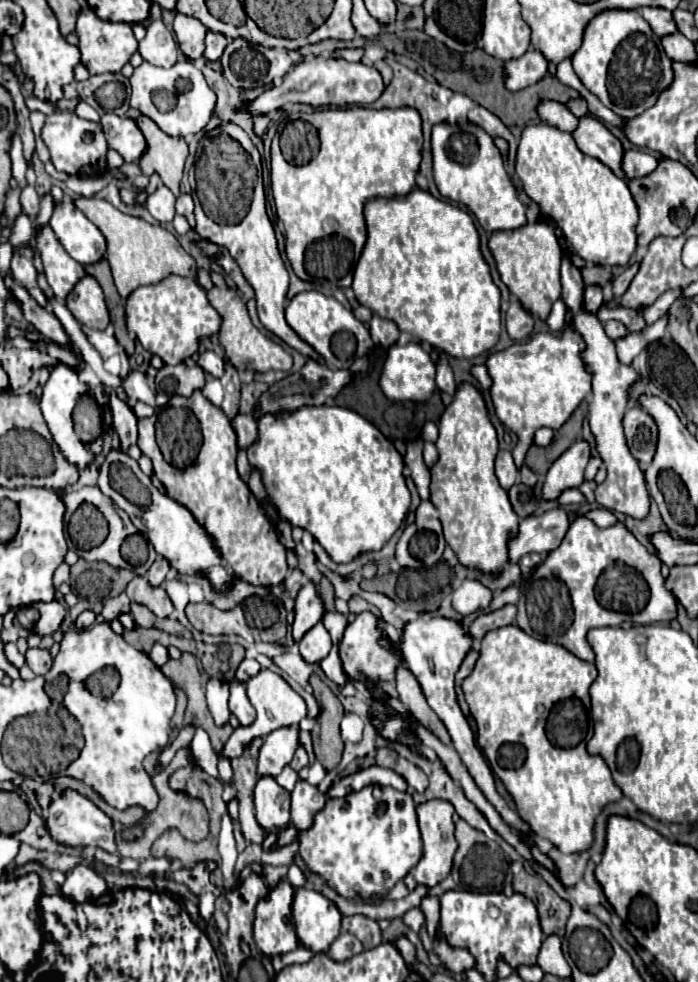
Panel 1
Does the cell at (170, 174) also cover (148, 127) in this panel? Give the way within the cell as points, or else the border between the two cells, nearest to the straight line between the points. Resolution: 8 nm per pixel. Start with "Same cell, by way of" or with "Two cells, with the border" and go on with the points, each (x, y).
Same cell, by way of (159, 152)

